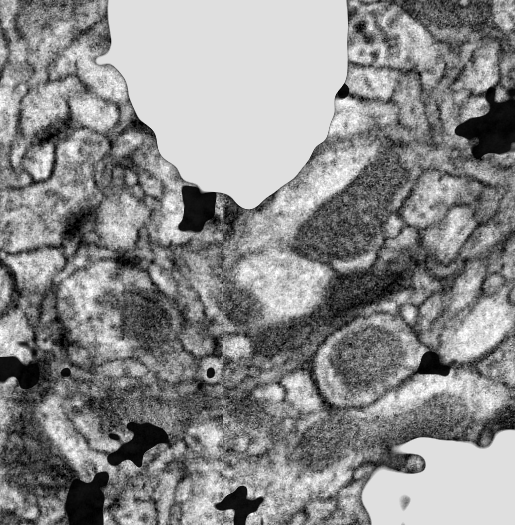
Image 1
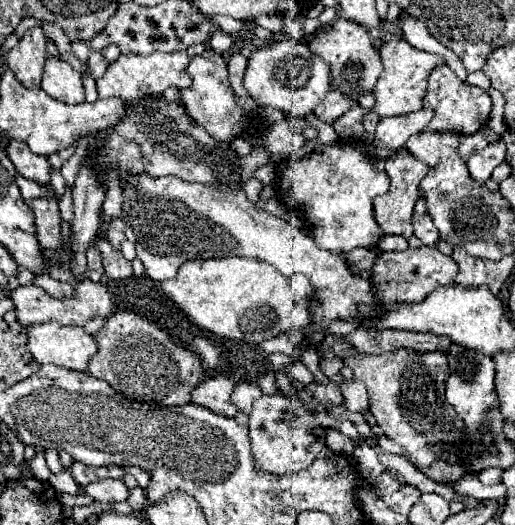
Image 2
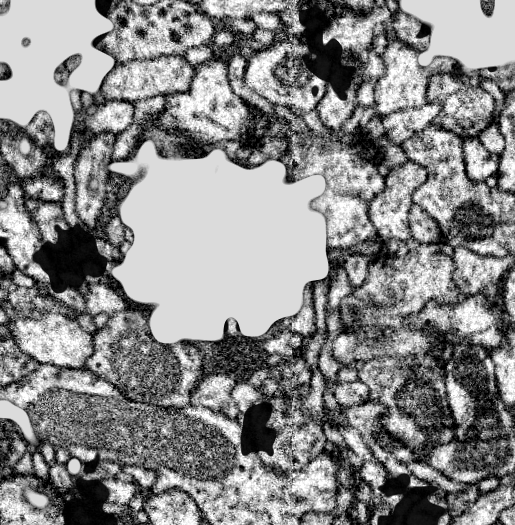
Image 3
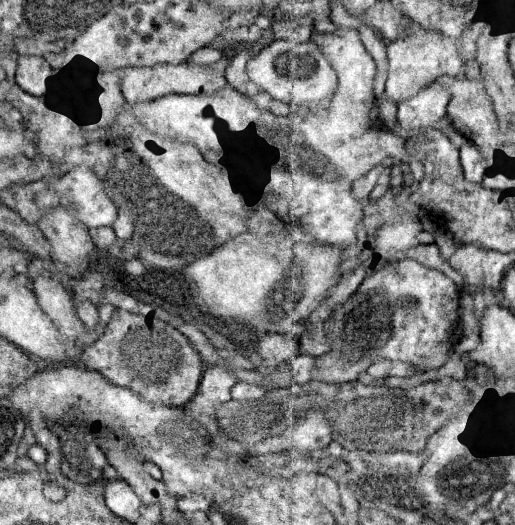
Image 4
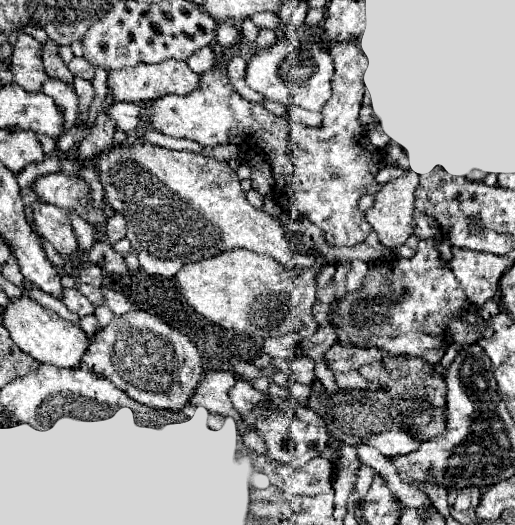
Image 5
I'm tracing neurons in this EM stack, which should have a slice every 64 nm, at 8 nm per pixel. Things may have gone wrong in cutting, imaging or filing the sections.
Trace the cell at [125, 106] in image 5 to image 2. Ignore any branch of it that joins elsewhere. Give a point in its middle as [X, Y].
[47, 126]

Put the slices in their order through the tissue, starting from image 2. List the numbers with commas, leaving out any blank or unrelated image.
2, 3, 5, 1, 4

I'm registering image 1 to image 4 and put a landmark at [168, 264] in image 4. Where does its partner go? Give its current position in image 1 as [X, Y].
[346, 264]

